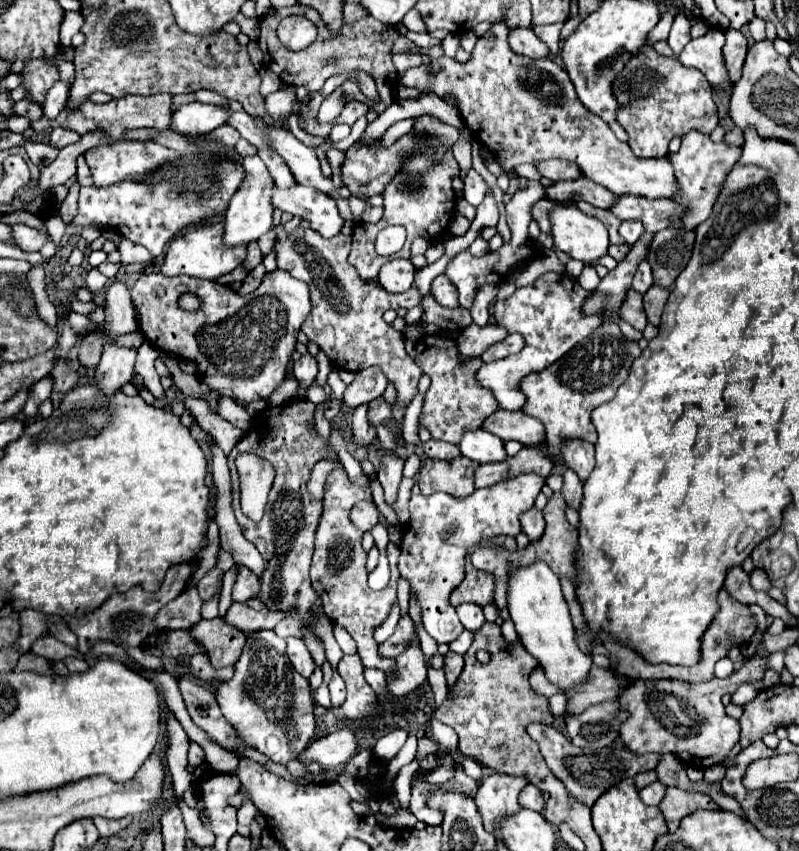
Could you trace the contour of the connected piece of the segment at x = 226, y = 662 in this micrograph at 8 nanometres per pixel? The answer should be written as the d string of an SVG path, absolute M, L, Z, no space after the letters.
M222 618L200 620L190 626L190 636L206 650L214 668L234 666L242 654L246 634L238 628L228 626Z

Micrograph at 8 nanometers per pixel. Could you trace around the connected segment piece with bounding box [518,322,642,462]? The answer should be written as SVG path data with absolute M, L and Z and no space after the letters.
M602 324L596 328L584 344L572 348L560 360L544 368L542 372L534 372L520 382L520 392L526 396L526 404L522 412L538 418L546 428L546 452L552 462L562 460L562 446L566 440L584 440L596 444L596 428L590 422L590 412L612 400L618 386L626 380L628 368L636 356L640 356L638 342L622 336L618 324Z

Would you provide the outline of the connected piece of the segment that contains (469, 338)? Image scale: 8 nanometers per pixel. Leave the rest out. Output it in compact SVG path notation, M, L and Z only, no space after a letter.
M470 324L468 328L462 330L462 334L456 338L456 346L458 346L458 358L460 360L468 360L468 358L480 358L482 352L486 352L486 348L490 348L492 344L496 344L498 340L502 340L508 332L500 326L486 326L480 328L476 324Z

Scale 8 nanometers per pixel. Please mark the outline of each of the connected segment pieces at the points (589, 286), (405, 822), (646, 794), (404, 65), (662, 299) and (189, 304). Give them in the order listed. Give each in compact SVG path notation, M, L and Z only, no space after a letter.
M584 266L584 268L582 268L582 274L578 276L578 282L580 282L580 286L584 286L586 290L594 290L594 288L598 286L600 278L598 278L598 274L596 274L594 268Z
M400 808L394 816L386 816L386 814L382 814L382 812L378 812L378 814L374 814L376 816L376 820L378 820L378 824L386 824L386 826L390 826L390 828L414 828L414 824L416 824L416 818L414 818L414 814L410 814L408 810L404 810L404 808Z
M652 782L650 786L644 786L638 794L640 794L640 800L642 800L644 804L656 806L656 804L660 804L664 792L666 792L666 788L664 788L660 782Z
M406 50L406 52L398 52L398 54L392 54L392 62L397 70L397 73L402 73L412 66L418 66L422 62L422 56L412 52L412 50Z
M652 286L646 294L644 294L644 312L648 316L648 322L658 326L660 324L660 316L662 316L662 308L668 300L668 290L660 288L660 286Z
M186 292L186 294L182 294L182 296L180 296L180 300L178 300L178 306L180 306L182 310L196 312L196 310L200 310L202 302L200 302L200 298L198 298L196 294L192 294L192 292Z

